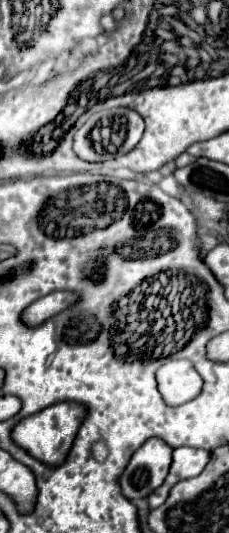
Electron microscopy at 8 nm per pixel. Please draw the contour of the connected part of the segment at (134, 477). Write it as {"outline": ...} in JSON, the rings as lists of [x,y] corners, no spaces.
{"outline":[[[150,438],[144,442],[120,478],[122,496],[128,500],[148,498],[166,480],[170,464],[172,448],[164,446],[160,438]]]}

